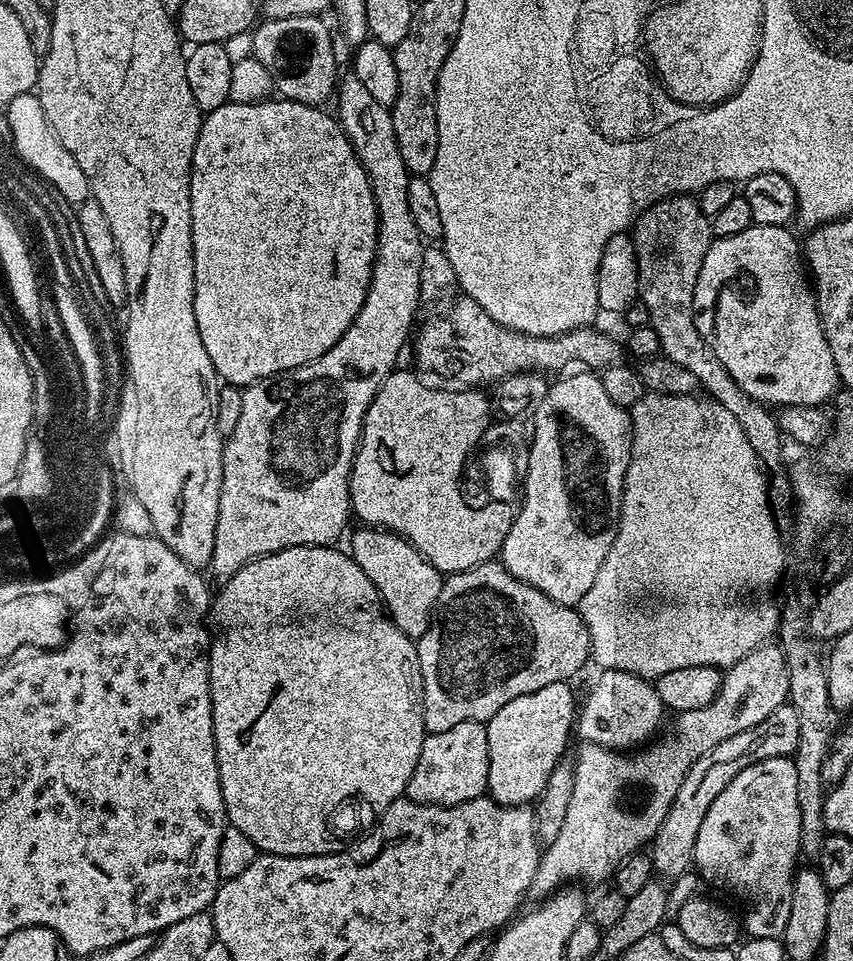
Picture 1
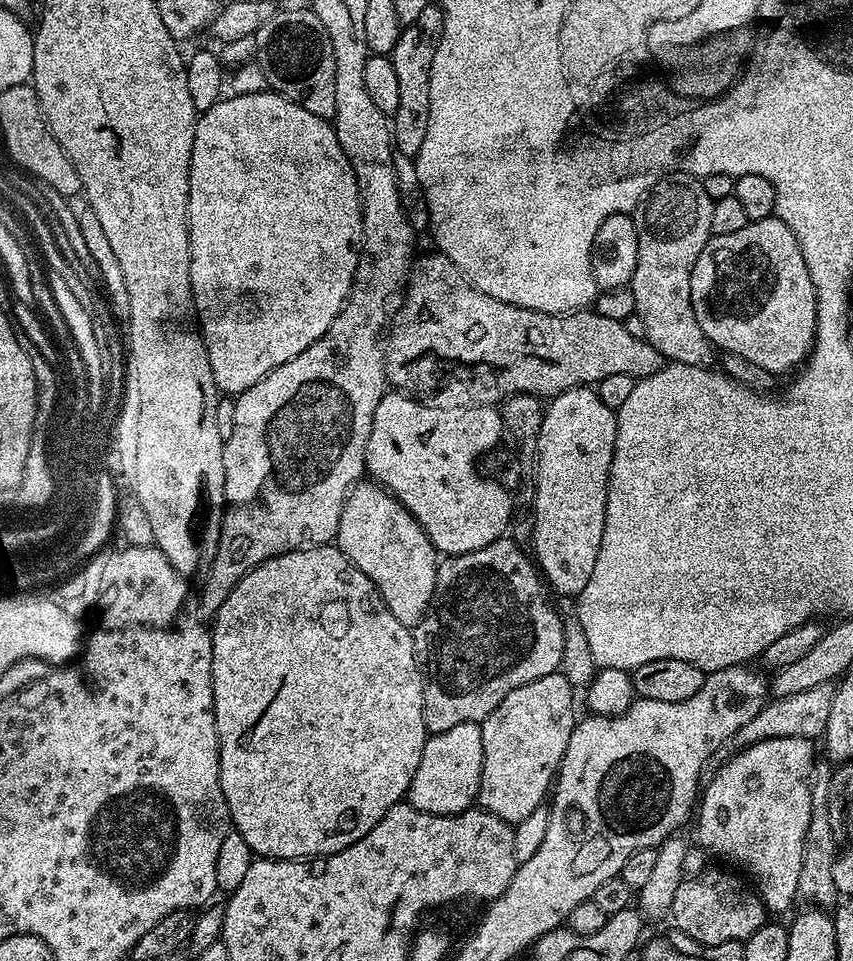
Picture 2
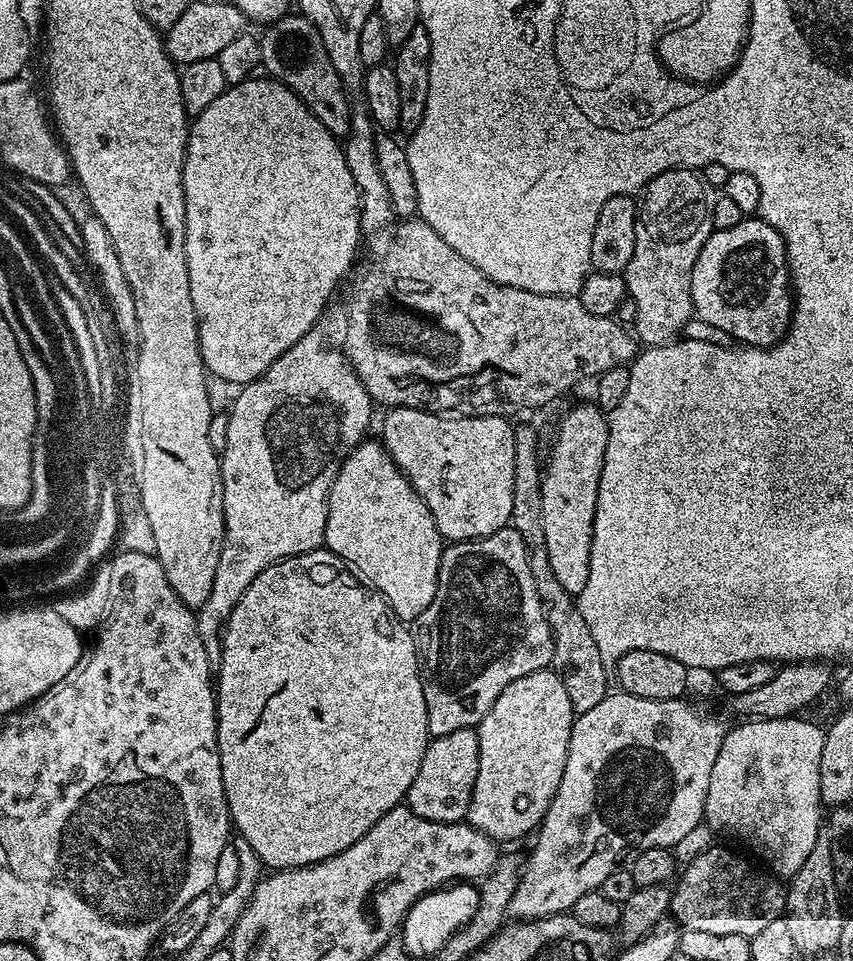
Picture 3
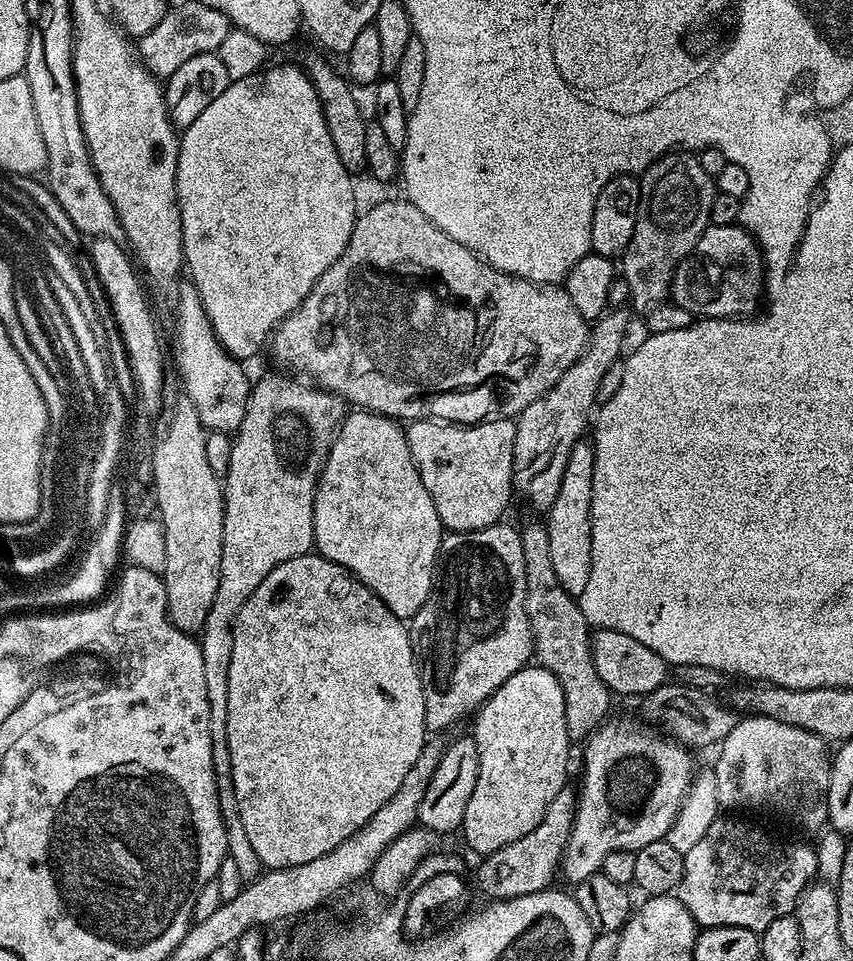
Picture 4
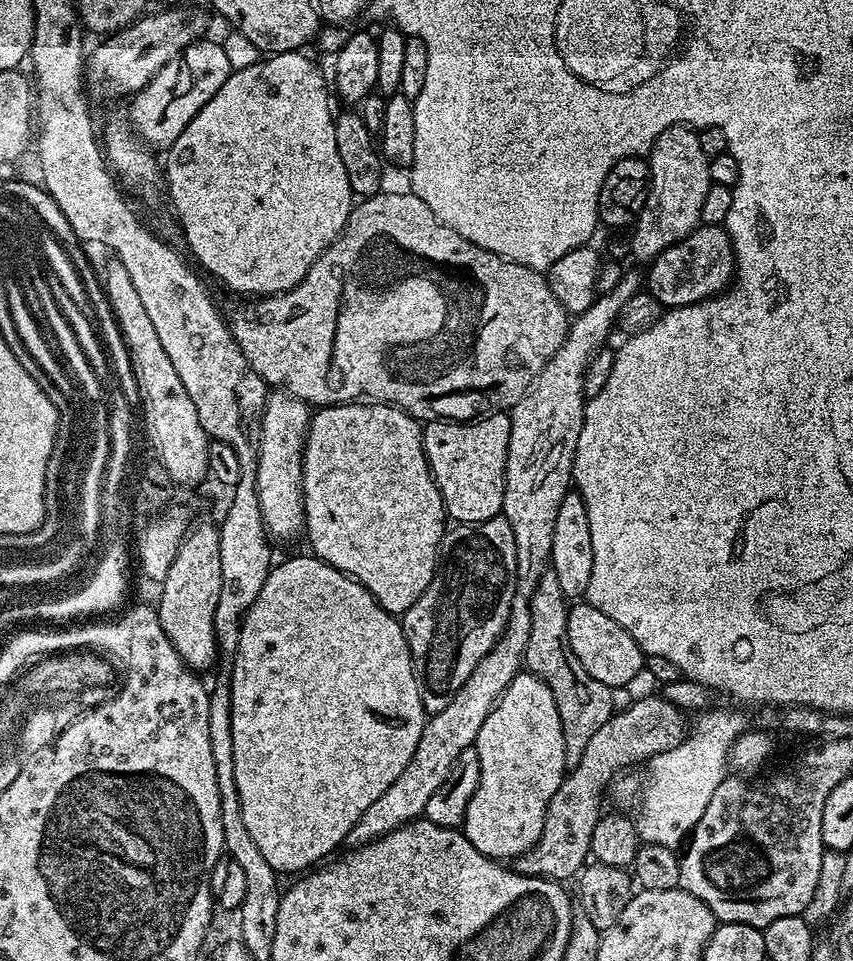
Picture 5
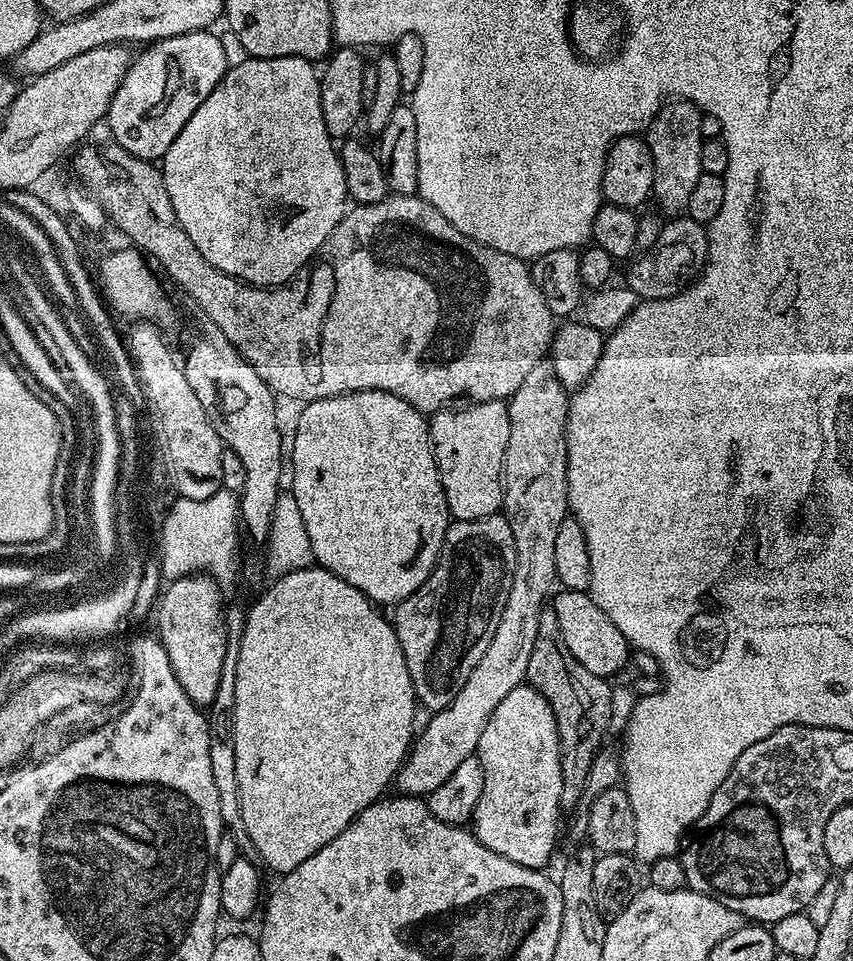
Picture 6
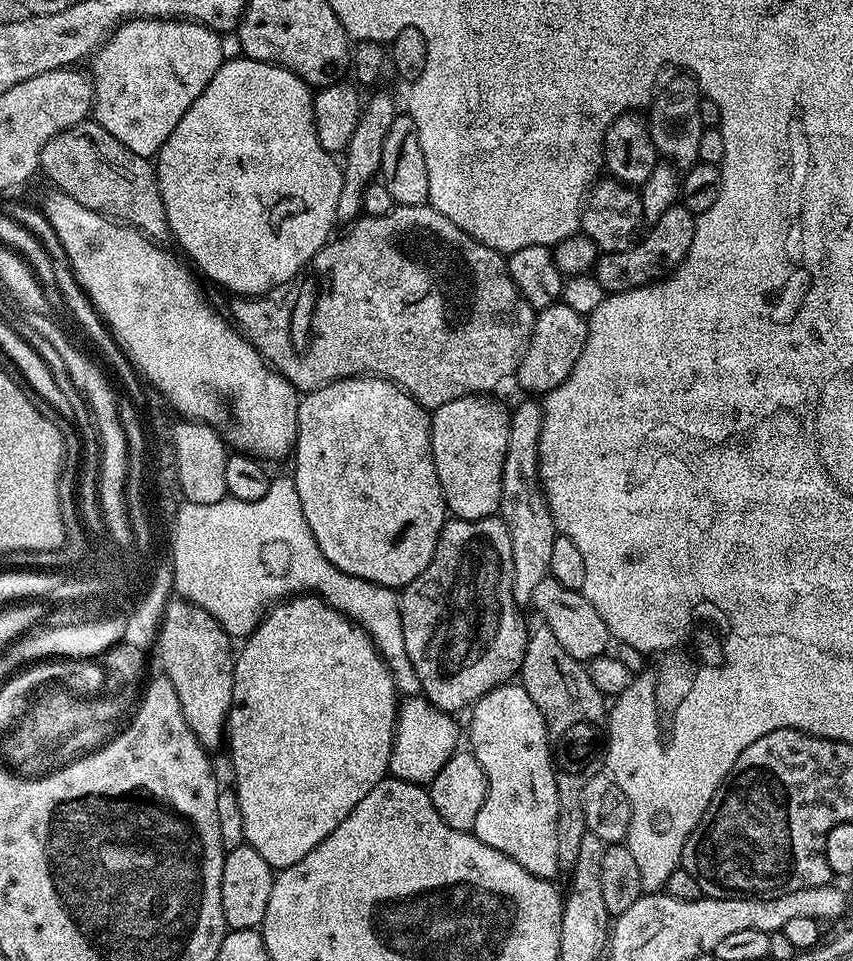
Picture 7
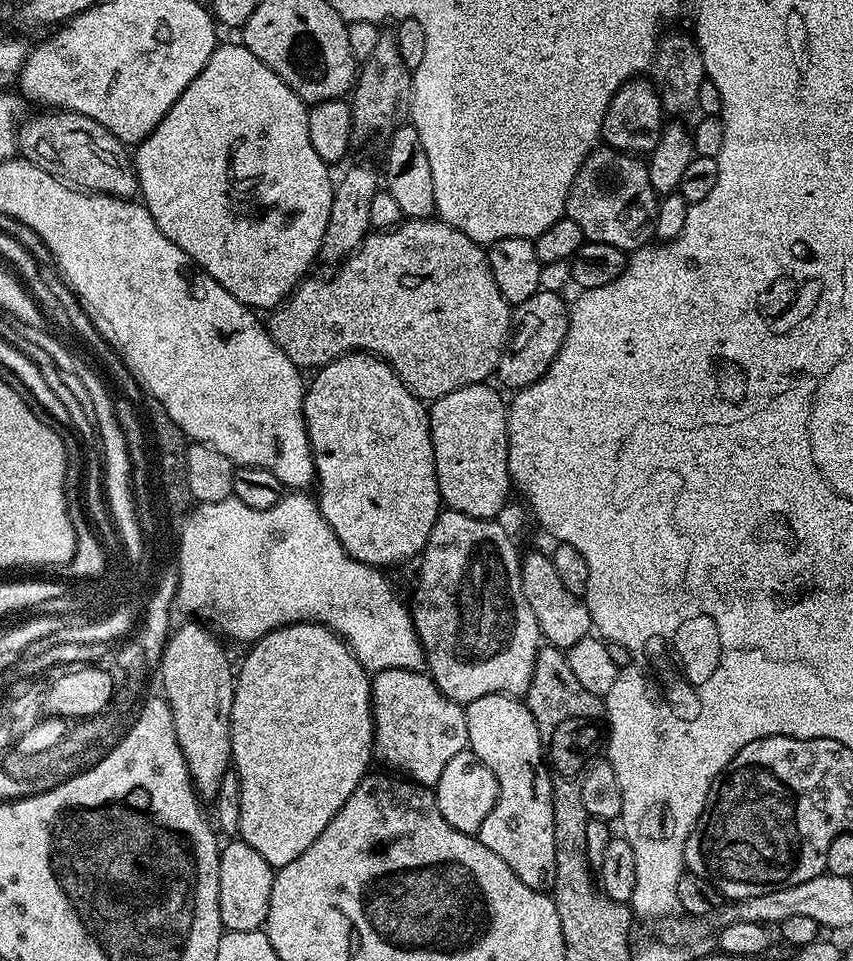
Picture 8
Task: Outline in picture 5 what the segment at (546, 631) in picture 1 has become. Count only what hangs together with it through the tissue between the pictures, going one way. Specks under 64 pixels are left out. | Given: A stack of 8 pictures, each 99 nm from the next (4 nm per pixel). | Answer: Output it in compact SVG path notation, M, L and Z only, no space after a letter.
M502 514L477 524L449 527L440 542L438 567L430 586L402 613L404 637L420 683L425 713L446 710L466 678L504 632L516 593L514 530Z

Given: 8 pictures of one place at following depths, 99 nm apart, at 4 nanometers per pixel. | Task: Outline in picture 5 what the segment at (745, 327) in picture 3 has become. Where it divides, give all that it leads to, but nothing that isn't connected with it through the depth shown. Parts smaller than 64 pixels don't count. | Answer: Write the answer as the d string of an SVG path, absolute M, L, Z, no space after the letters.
M701 224L682 242L662 250L662 254L658 254L647 268L646 290L665 309L681 308L719 296L736 275L736 255L724 227Z

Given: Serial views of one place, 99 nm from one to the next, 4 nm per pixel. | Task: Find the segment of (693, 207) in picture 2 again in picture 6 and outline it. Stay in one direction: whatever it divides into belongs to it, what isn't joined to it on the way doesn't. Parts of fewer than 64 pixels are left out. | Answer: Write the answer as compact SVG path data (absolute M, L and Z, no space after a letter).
M672 98L656 112L656 117L646 129L648 149L654 158L654 186L652 196L668 214L680 214L690 202L694 185L704 173L702 170L702 113L689 100Z

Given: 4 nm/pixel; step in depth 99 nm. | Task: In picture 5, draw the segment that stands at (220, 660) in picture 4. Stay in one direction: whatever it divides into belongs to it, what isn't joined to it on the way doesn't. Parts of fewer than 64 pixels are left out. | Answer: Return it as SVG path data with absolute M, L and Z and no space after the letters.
M279 390L273 391L264 403L264 416L260 420L260 453L256 463L256 485L260 491L262 518L268 526L269 537L288 540L301 535L304 528L304 490L302 472L304 466L304 447L308 442L308 431L312 425L313 413L304 401Z

